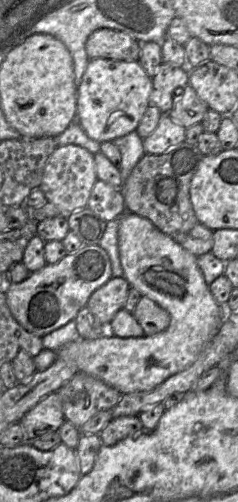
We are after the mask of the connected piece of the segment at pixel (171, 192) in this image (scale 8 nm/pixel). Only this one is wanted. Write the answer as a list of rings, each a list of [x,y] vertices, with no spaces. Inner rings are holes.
[[[186,141],[163,154],[145,153],[121,187],[126,211],[148,219],[172,238],[186,235],[199,223],[190,200],[190,185],[203,157],[197,144]]]

